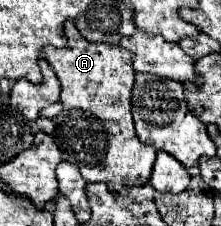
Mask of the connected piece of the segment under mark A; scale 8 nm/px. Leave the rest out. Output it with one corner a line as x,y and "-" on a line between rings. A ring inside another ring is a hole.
72,21
64,27
68,43
62,49
56,47
44,47
44,59
50,63
50,67
56,71
60,83
62,83
62,113
54,119
56,131
54,141
58,143
62,151
62,159
68,163
76,163
80,167
82,177
88,183
106,183
108,191
120,193
122,189
134,187
134,185
146,185
152,173
152,165
156,161
156,149
142,145
136,137
134,123
132,123
132,111
130,111
130,93
134,85
134,69
132,69
132,53
120,45
108,45
107,43
90,43
86,41
76,25

